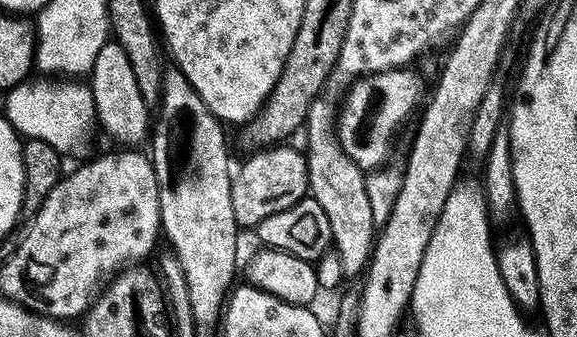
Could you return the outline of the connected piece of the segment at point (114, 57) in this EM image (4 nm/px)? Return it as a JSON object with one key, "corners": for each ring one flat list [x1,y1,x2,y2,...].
{"corners":[[110,40,106,44,99,53,98,60,95,61,91,79,93,79,91,89,97,104,97,117,100,125,105,125,106,130,119,141,129,142,125,144,137,144,133,142,143,141,149,134,149,110,151,110,151,106,150,103,143,100,143,92,139,92,139,80,135,80,135,68,131,68,131,60,125,49,121,47,120,42]]}

